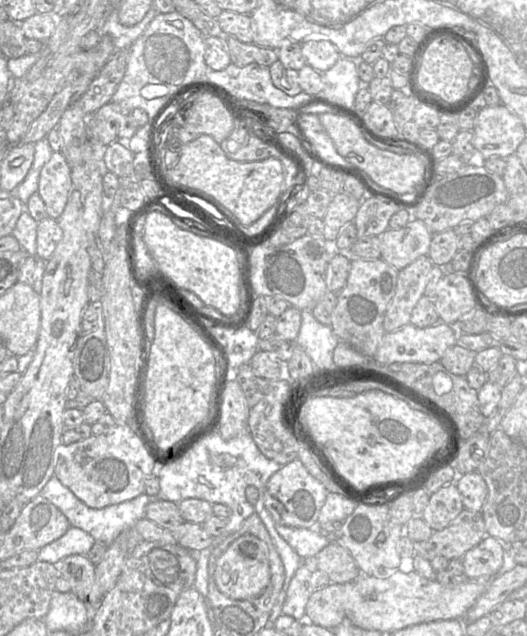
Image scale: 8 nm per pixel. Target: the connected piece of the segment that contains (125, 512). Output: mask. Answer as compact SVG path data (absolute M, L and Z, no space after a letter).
M54 475L40 491L39 496L47 499L57 507L66 516L70 526L86 531L96 541L102 542L107 546L109 546L121 532L135 528L135 524L138 520L146 518L146 506L151 502L158 501L157 495L149 496L141 494L128 501L106 506L101 509L93 509L81 502L68 488L63 486Z

